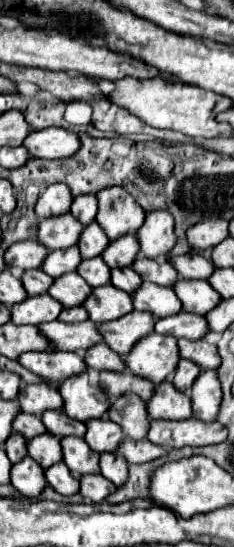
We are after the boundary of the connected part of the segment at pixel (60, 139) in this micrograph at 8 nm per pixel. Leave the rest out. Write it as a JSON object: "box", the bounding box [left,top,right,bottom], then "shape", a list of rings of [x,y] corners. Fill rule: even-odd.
{"box":[22,126,80,158],"shape":[[[50,126],[32,130],[24,138],[22,146],[34,158],[68,158],[68,154],[74,154],[80,148],[80,140],[76,134],[70,134],[60,126]]]}

